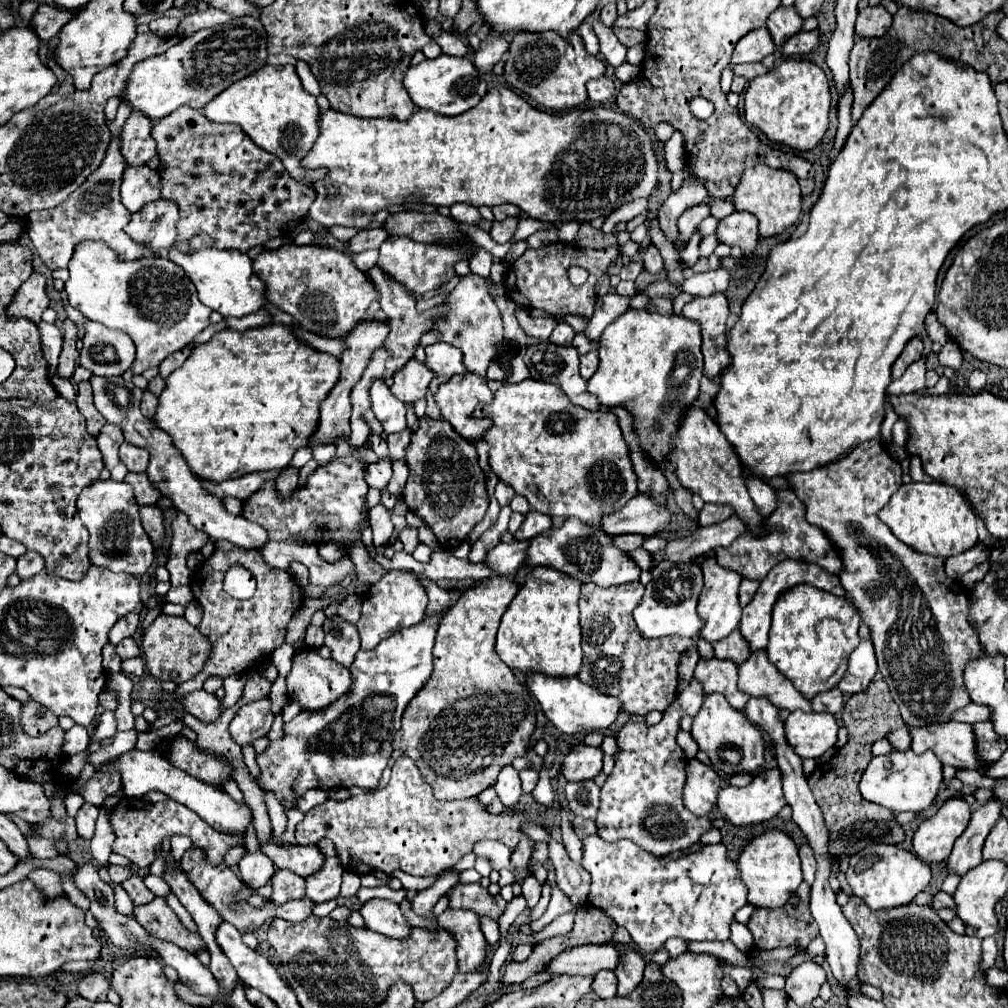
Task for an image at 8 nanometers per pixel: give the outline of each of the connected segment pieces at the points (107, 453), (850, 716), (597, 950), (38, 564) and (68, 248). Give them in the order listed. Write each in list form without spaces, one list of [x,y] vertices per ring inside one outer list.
[[[104,425],[102,431],[98,433],[96,437],[98,441],[98,449],[104,457],[104,465],[108,467],[110,475],[114,481],[122,481],[124,475],[128,473],[126,465],[122,465],[120,457],[118,457],[118,447],[124,443],[124,437],[122,437],[122,431],[116,427],[116,425]]]
[[[882,679],[872,681],[862,693],[852,695],[842,713],[842,723],[848,727],[848,743],[838,749],[838,753],[816,767],[816,771],[808,777],[808,785],[816,797],[824,813],[824,821],[830,833],[830,853],[836,857],[852,857],[854,853],[878,845],[878,843],[904,843],[904,829],[896,821],[896,813],[890,809],[882,809],[882,805],[872,805],[858,793],[858,781],[872,761],[872,745],[874,741],[886,737],[886,733],[904,727],[898,705],[890,697],[890,691]]]
[[[580,945],[562,951],[536,975],[596,975],[602,969],[616,969],[620,951],[612,945]]]
[[[24,553],[22,557],[18,557],[16,573],[20,575],[20,579],[30,579],[42,569],[44,569],[44,561],[42,557],[38,557],[38,553]]]
[[[114,135],[106,157],[102,165],[74,191],[70,197],[54,207],[54,209],[42,209],[42,213],[30,213],[26,221],[26,233],[32,239],[38,255],[42,261],[52,269],[66,269],[70,263],[70,257],[74,255],[74,249],[82,241],[102,241],[106,243],[118,257],[120,261],[136,261],[146,255],[158,259],[160,253],[154,253],[148,245],[142,245],[124,231],[124,227],[130,223],[132,213],[124,209],[120,201],[120,183],[122,183],[122,173],[126,169],[126,161],[122,161],[122,151],[120,151],[120,135]]]

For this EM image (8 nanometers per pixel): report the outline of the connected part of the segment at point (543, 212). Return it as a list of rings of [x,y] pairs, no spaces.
[[[510,87],[490,89],[486,97],[470,109],[470,113],[462,113],[462,117],[446,117],[418,109],[408,121],[360,119],[328,109],[320,113],[320,137],[302,165],[310,169],[330,169],[326,179],[314,185],[318,195],[308,217],[324,227],[344,225],[356,229],[368,227],[372,223],[370,215],[386,209],[386,205],[396,205],[410,197],[436,207],[450,207],[454,203],[470,203],[474,207],[514,203],[538,221],[566,223],[576,219],[584,223],[608,217],[628,201],[648,199],[656,187],[658,173],[650,133],[634,117],[604,107],[546,113],[532,107]]]

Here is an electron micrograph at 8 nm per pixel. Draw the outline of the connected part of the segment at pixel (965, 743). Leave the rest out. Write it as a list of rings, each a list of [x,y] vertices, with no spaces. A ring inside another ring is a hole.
[[[948,721],[944,725],[930,725],[924,729],[914,727],[910,729],[910,735],[914,753],[932,749],[944,765],[952,765],[956,769],[974,769],[980,775],[986,775],[990,769],[990,765],[982,763],[976,753],[974,731],[968,723]]]

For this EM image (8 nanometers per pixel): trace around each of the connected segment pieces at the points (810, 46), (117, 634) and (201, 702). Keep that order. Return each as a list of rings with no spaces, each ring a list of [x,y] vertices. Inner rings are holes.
[[[798,31],[782,45],[784,55],[808,55],[820,45],[820,31]]]
[[[128,613],[128,617],[122,617],[116,621],[114,629],[110,629],[110,643],[118,645],[122,639],[132,637],[140,625],[140,615],[138,613]]]
[[[204,689],[188,693],[182,705],[202,723],[214,723],[222,717],[222,699],[218,699],[214,693],[204,693]]]

